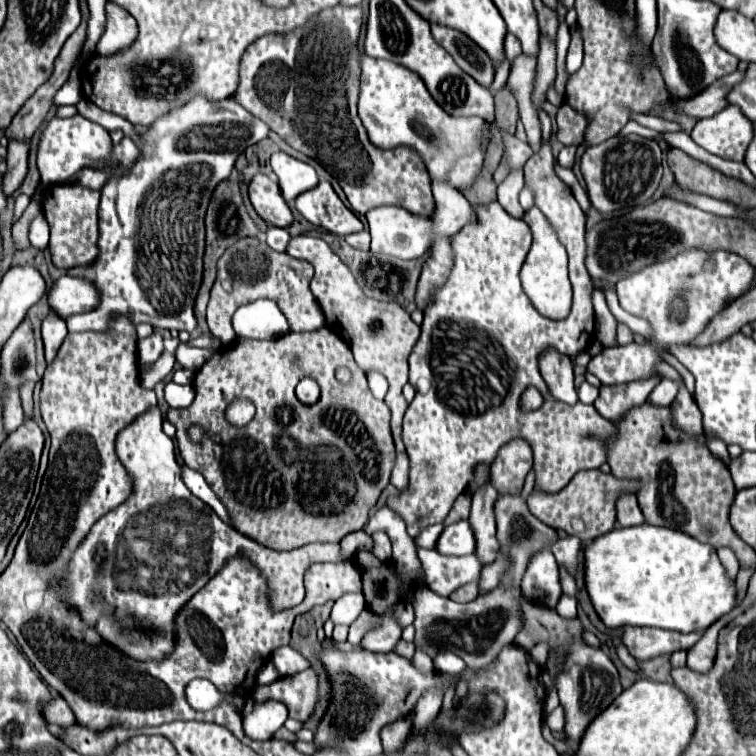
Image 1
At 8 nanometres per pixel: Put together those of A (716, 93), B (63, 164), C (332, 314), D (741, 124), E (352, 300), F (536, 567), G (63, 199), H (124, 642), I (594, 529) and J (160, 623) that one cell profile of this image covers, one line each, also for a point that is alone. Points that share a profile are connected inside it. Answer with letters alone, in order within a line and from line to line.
A
B
C E
D
F
G
H J
I

